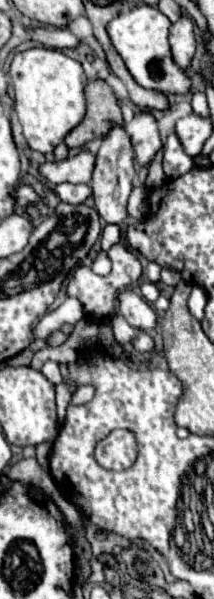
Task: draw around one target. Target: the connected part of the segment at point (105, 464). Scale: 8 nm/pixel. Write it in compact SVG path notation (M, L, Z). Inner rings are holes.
M112 430L96 442L94 458L106 470L126 470L136 462L138 444L130 430Z

